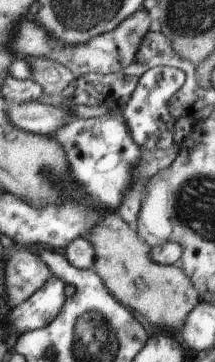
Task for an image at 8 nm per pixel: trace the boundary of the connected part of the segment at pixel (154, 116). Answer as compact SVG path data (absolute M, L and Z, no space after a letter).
M153 67L139 78L135 91L122 108L122 119L130 128L131 138L143 149L168 149L172 145L175 117L169 112L172 100L185 82L184 73L174 67Z

